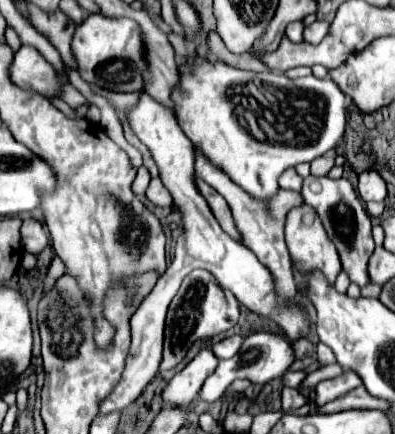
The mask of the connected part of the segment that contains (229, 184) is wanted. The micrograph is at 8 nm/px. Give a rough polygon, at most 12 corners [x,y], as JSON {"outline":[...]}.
{"outline":[[196,152],[196,176],[230,204],[246,248],[268,266],[276,292],[296,286],[284,242],[284,220],[302,204],[280,190],[258,202]]}

